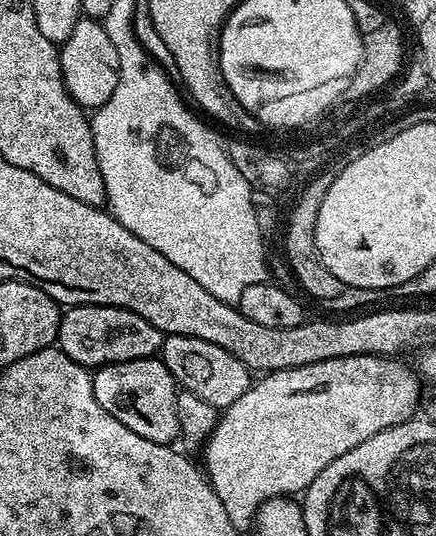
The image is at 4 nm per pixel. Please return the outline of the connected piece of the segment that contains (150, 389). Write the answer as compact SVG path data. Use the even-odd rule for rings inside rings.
M160 357L140 358L130 362L116 362L98 366L92 371L93 395L119 424L127 424L131 432L143 440L172 443L181 433L177 415L179 387Z

